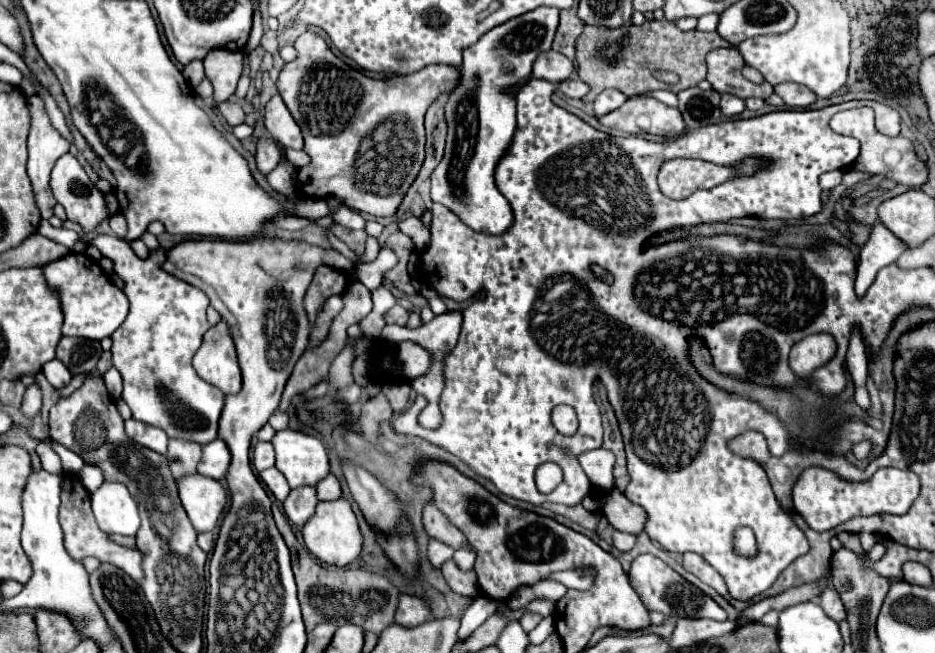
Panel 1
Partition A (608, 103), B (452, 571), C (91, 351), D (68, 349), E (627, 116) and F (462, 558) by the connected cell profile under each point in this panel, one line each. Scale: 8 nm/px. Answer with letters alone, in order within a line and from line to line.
A
B
C D
E
F

